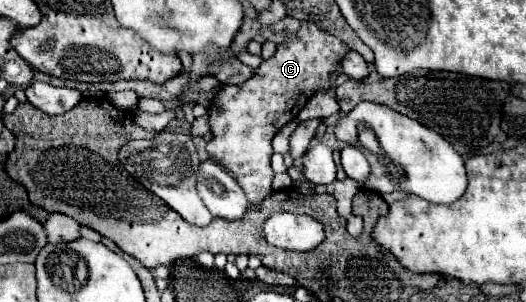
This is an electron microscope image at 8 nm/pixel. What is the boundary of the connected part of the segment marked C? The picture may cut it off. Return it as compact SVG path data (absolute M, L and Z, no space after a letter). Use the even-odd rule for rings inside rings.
M303 22L293 38L277 44L277 52L261 62L249 80L235 86L225 84L215 92L215 98L209 104L213 138L207 142L207 152L223 162L223 166L237 178L251 204L259 204L271 194L273 170L269 160L273 154L273 136L287 122L297 118L317 90L331 86L331 74L347 52L349 46L339 38L323 32L311 22Z

